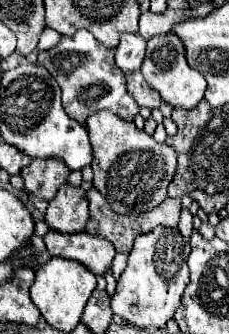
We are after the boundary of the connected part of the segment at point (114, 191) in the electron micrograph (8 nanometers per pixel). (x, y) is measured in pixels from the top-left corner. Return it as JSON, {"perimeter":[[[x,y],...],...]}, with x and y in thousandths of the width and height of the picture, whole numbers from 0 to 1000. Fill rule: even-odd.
{"perimeter":[[[485,332],[397,344],[380,356],[380,392],[406,434],[406,554],[467,590],[502,638],[607,644],[659,632],[729,590],[729,560],[773,494],[773,464],[738,434],[686,428],[659,404],[598,386],[590,368],[537,362]]]}

